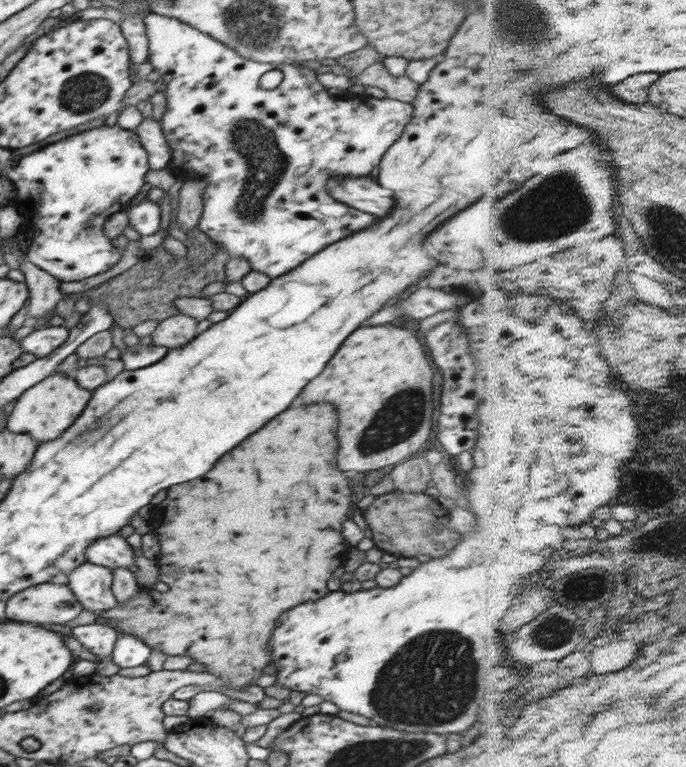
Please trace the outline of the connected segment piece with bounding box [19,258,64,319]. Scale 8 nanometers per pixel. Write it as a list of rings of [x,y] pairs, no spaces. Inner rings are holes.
[[[24,259],[19,269],[25,276],[29,288],[29,300],[26,304],[27,318],[40,319],[56,314],[55,306],[64,297],[60,290],[60,281],[52,273],[42,270],[38,265]]]

